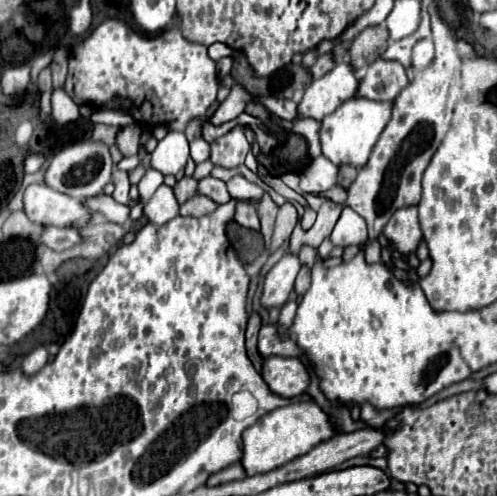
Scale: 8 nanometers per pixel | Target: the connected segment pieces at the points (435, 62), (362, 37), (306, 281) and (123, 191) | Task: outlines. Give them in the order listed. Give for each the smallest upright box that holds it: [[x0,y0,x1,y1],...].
[[290,7,462,255],[348,27,388,69],[294,267,310,295],[112,171,130,203]]

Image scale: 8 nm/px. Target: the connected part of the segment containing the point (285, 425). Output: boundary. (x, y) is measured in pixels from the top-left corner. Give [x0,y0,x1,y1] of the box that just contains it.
[242,401,336,475]

